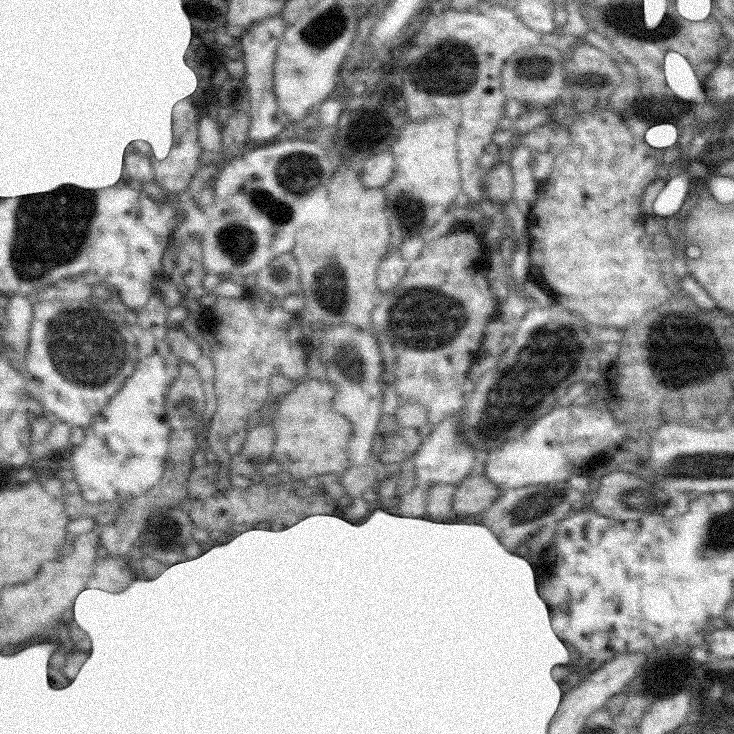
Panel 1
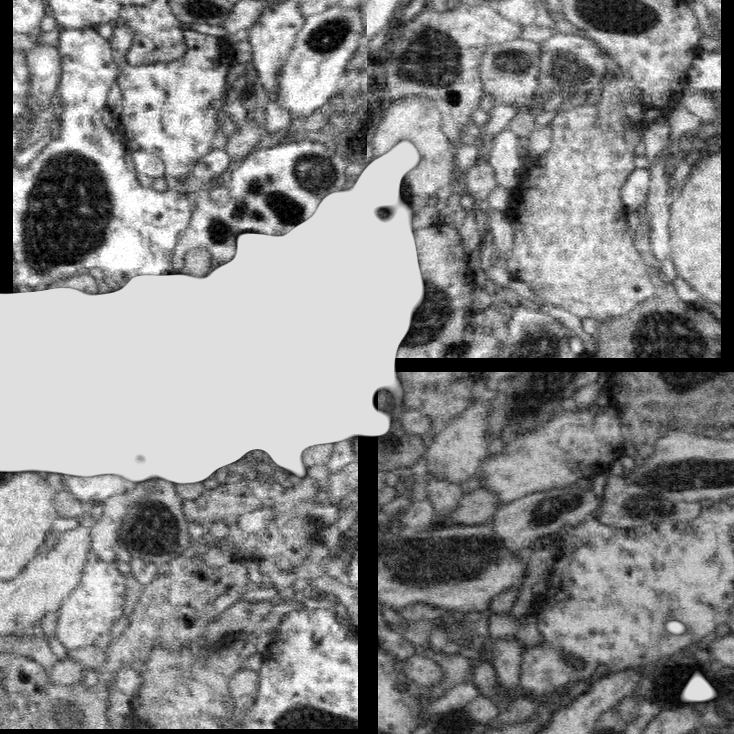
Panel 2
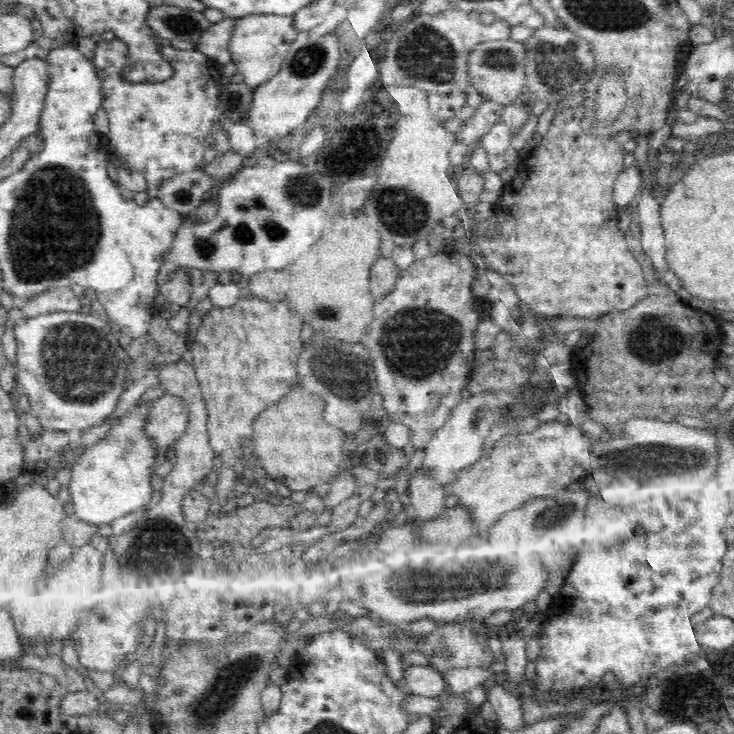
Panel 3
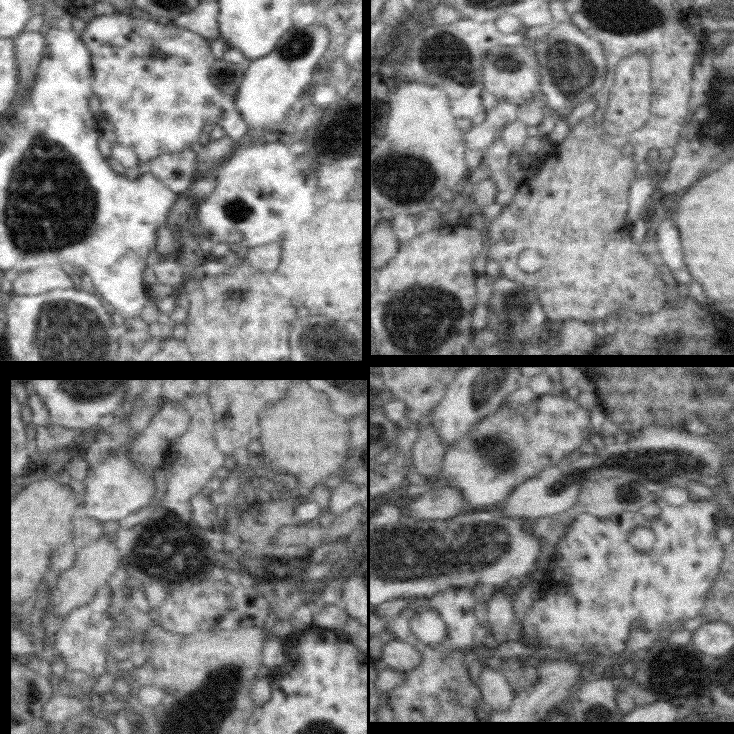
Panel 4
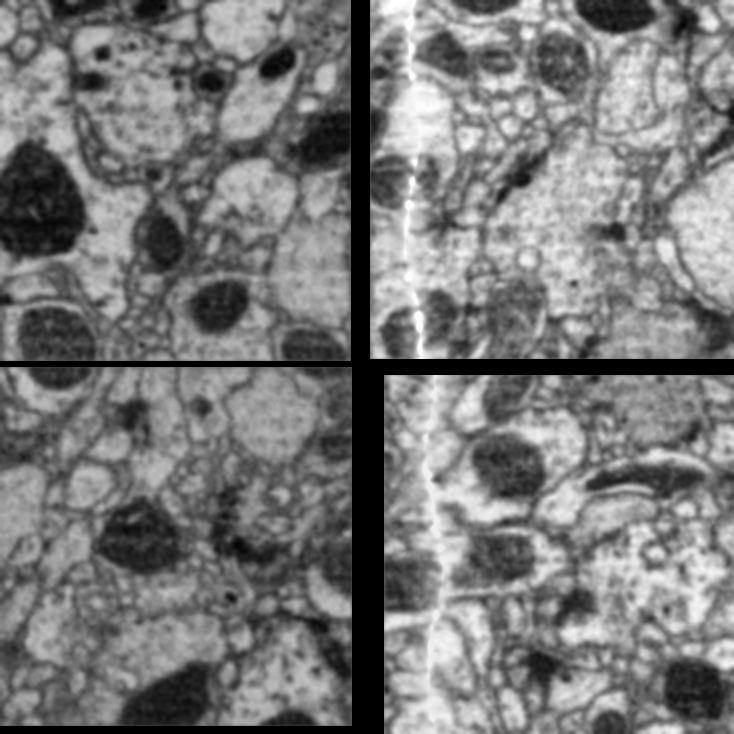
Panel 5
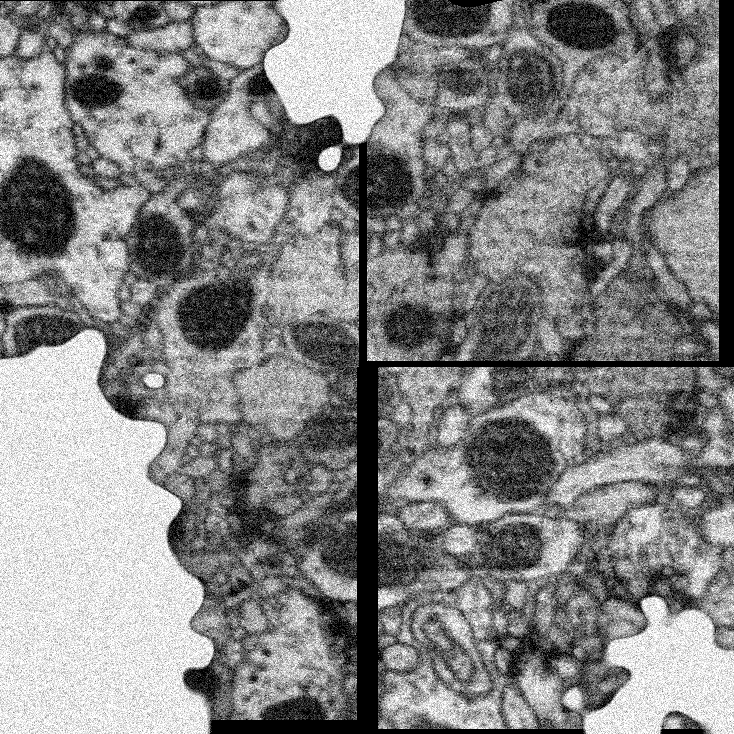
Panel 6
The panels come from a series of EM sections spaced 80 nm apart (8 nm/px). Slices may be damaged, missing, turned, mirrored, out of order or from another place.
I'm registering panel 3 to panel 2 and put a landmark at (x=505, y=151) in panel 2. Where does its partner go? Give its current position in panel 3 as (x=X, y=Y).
(x=500, y=147)

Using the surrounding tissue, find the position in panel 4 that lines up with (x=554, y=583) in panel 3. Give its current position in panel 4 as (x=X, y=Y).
(x=539, y=557)

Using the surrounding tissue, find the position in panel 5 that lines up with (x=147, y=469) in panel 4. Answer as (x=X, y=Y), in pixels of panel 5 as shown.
(x=120, y=455)

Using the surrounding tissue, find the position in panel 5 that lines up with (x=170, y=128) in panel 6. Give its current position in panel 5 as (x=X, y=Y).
(x=171, y=121)

